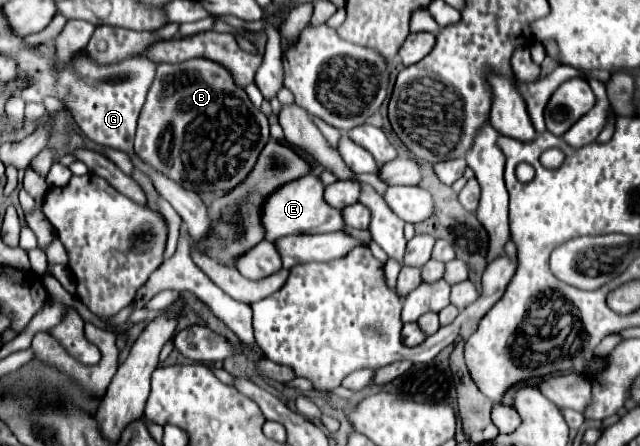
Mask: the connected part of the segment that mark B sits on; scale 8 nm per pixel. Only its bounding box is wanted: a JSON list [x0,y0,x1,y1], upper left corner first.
[135,59,267,193]

